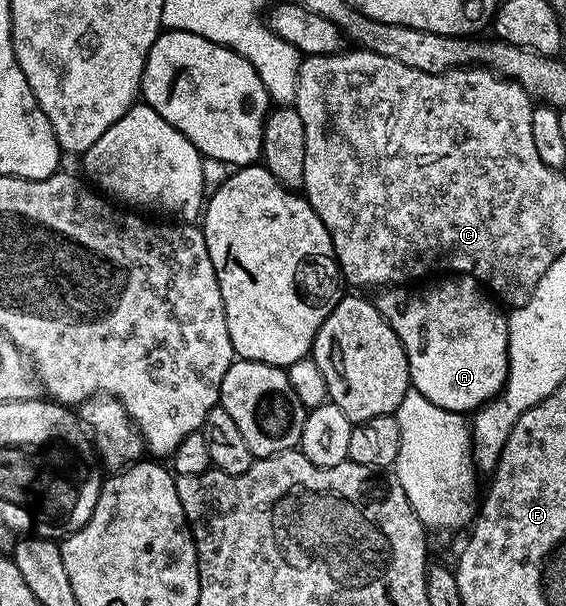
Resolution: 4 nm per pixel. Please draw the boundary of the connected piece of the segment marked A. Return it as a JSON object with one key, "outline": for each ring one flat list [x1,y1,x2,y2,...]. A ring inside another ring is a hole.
{"outline":[[450,274,445,278,435,279,433,283,434,282,434,288,422,288,426,286,387,287,385,290,377,293,376,303,380,310,380,314,386,319,388,326,392,326,392,330,396,330,396,338,400,338,400,342,404,346,404,354,408,358,408,370,410,371,410,382,413,391,424,394,424,398,428,398,428,402,432,402,444,410,452,410,453,412,460,412,463,414,473,414,477,412,482,405,489,404,490,401,501,392,503,386,506,384,506,375,508,374,508,366,510,365,508,362,508,330,510,329,508,316,505,311,503,313,501,312,503,309,495,303,491,293,487,291,483,285,479,284,473,276]]}

